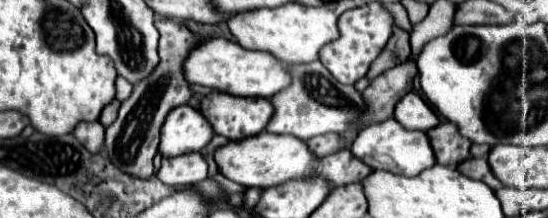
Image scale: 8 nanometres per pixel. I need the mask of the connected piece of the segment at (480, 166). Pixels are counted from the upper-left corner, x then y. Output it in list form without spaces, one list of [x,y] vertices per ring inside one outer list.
[[[470,157],[468,161],[462,161],[462,165],[458,165],[456,169],[458,169],[462,175],[470,177],[470,179],[484,181],[484,183],[486,183],[488,187],[492,187],[494,191],[500,189],[500,187],[504,187],[504,185],[492,175],[492,171],[490,171],[486,159],[474,159],[474,157]]]

